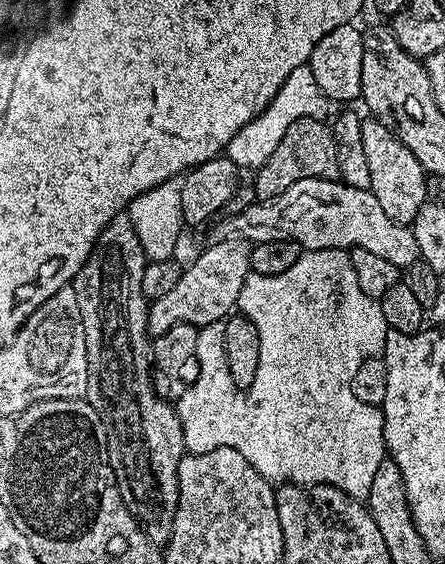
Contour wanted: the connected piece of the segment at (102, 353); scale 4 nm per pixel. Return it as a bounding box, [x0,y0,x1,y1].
[72,213,185,547]

